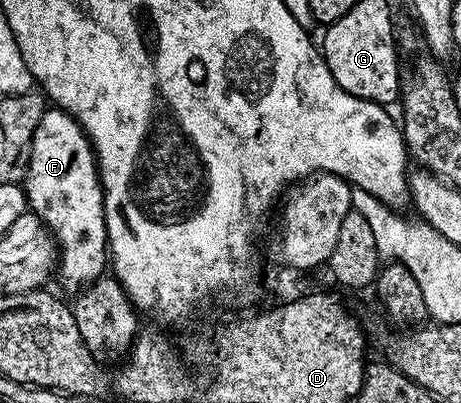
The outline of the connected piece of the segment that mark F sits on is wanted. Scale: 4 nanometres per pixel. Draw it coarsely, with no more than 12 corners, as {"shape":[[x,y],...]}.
{"shape":[[71,114],[30,141],[26,204],[73,292],[108,270],[102,181]]}

